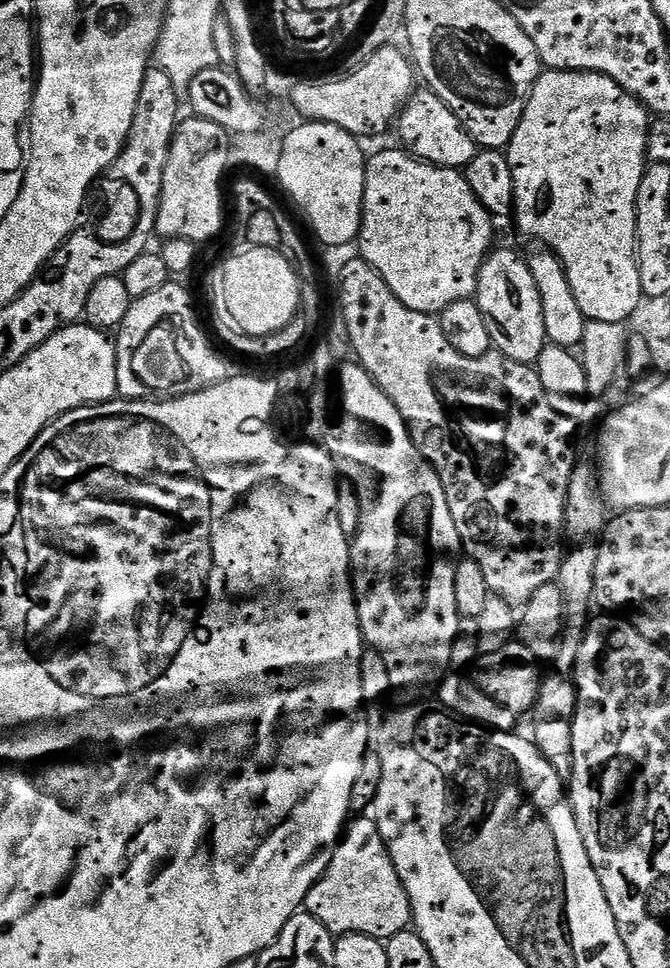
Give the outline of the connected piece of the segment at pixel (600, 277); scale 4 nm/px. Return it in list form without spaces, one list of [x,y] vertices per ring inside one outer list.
[[[551,70],[541,71],[539,78],[534,82],[534,90],[528,95],[528,101],[526,102],[526,110],[522,114],[522,118],[518,122],[518,130],[514,130],[514,138],[506,149],[506,155],[510,162],[510,170],[514,174],[514,198],[512,199],[512,210],[514,213],[514,221],[520,227],[520,232],[524,236],[541,236],[543,243],[547,247],[551,248],[557,256],[560,257],[560,261],[563,262],[564,268],[568,272],[570,278],[570,290],[574,290],[574,298],[578,301],[578,306],[582,309],[582,314],[586,319],[593,320],[594,322],[610,322],[623,324],[628,322],[631,316],[634,314],[634,310],[638,309],[638,302],[644,291],[640,285],[640,262],[636,258],[636,199],[638,198],[639,184],[643,180],[644,171],[646,169],[646,157],[648,151],[646,150],[646,142],[648,141],[648,125],[650,123],[650,113],[639,100],[636,100],[629,94],[625,88],[618,86],[618,82],[614,82],[614,78],[610,78],[606,74],[601,72],[554,72]]]

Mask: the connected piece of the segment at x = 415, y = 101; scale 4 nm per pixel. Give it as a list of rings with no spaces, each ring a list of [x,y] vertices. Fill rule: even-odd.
[[[420,90],[413,95],[398,117],[399,128],[399,143],[417,160],[427,160],[430,164],[437,164],[439,168],[462,170],[478,151],[476,141],[460,124],[459,118],[431,90]]]

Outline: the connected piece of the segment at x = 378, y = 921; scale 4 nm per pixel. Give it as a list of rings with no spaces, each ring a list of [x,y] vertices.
[[[356,818],[345,827],[326,870],[310,894],[306,894],[303,911],[318,918],[336,938],[362,934],[386,942],[394,938],[394,934],[409,931],[412,924],[410,898],[402,878],[398,878],[386,842],[382,842],[382,834],[378,834],[375,819]]]

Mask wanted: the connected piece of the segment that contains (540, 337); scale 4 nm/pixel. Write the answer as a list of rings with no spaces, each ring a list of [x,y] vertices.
[[[499,248],[489,252],[484,260],[474,299],[488,319],[492,342],[498,351],[523,364],[535,365],[546,343],[542,298],[538,294],[538,286],[534,286],[527,259],[508,248]]]

